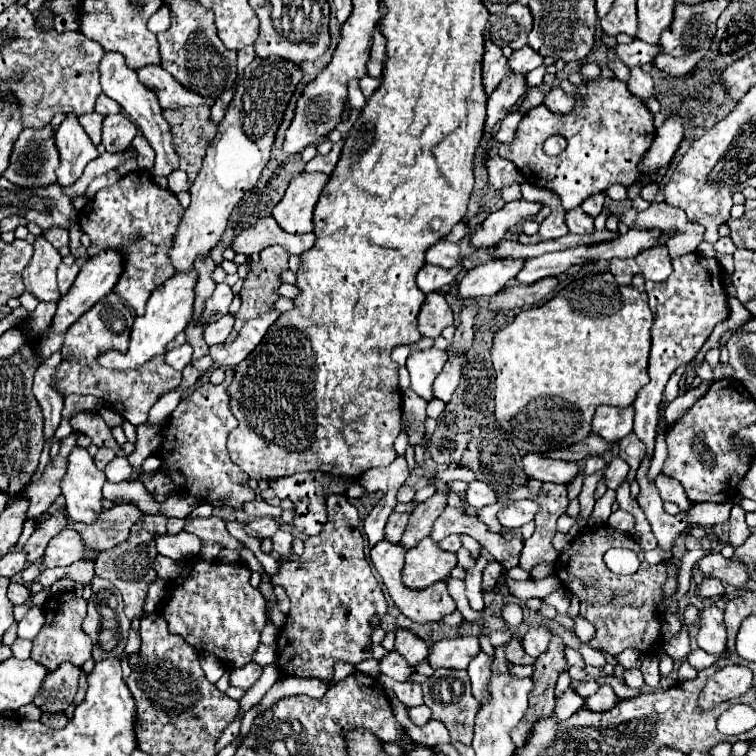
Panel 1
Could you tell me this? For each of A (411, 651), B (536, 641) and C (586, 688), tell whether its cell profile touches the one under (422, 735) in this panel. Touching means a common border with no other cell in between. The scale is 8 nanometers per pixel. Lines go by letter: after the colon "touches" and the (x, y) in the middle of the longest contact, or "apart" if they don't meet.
A: apart
B: apart
C: apart

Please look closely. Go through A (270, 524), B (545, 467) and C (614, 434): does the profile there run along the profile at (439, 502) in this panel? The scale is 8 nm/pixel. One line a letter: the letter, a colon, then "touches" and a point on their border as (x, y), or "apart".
A: apart
B: apart
C: apart

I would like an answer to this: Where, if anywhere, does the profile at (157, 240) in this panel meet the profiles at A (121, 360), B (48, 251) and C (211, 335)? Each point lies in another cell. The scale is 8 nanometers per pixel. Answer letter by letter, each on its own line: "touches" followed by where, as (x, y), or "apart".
A: touches (151, 294)
B: apart
C: apart

